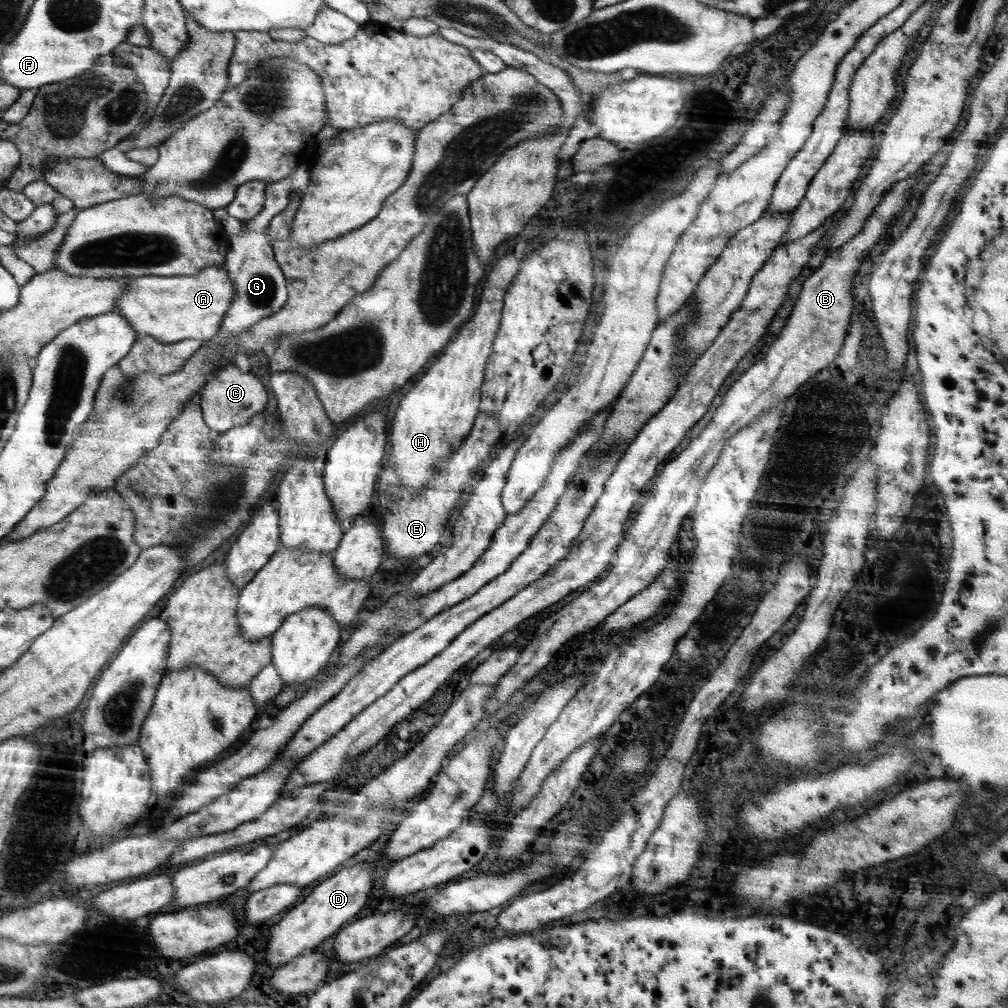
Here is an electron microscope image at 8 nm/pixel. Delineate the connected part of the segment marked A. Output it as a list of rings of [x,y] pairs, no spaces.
[[[222,265],[206,266],[193,276],[132,277],[112,311],[125,317],[138,336],[150,335],[163,343],[184,339],[208,341],[218,332],[218,326],[236,298],[234,283],[228,276],[227,269]]]

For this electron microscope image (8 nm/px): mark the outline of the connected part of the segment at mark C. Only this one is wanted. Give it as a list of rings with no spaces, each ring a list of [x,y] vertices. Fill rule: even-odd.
[[[228,364],[228,366],[224,366],[224,368],[220,368],[220,370],[204,384],[197,397],[197,401],[201,407],[200,414],[208,430],[211,430],[213,434],[218,434],[229,431],[231,428],[242,426],[248,423],[248,420],[250,420],[252,416],[255,414],[258,415],[258,412],[265,411],[268,402],[268,394],[260,379],[252,372],[243,372],[238,366]]]

